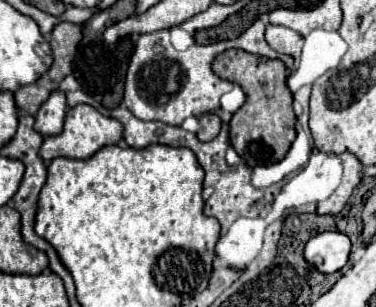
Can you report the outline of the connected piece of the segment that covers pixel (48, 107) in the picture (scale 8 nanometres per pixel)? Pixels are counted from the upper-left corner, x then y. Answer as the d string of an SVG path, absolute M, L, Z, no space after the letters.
M55 89L49 99L43 103L43 107L39 107L37 115L35 115L35 129L43 135L57 135L63 129L63 119L65 119L65 111L67 111L67 101L65 101L65 93Z

